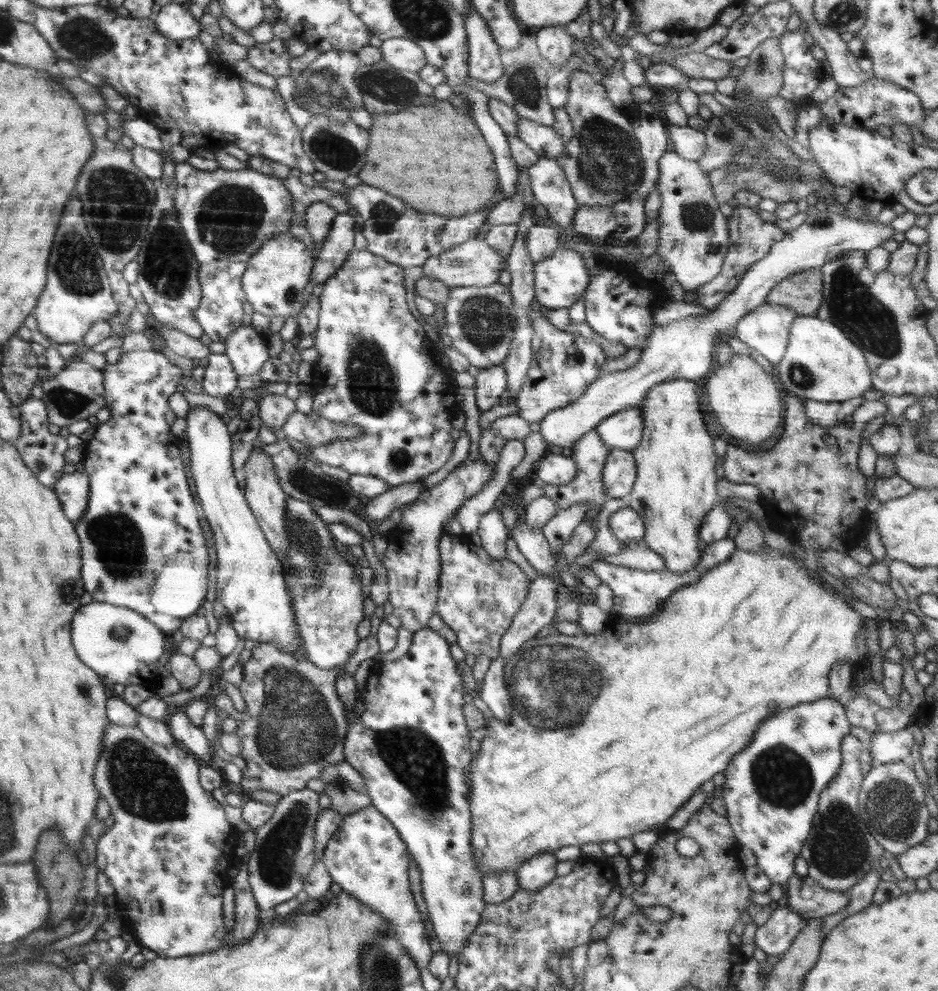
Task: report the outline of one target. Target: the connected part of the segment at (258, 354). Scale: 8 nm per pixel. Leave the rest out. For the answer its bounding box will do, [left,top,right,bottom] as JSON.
[224,325,270,375]

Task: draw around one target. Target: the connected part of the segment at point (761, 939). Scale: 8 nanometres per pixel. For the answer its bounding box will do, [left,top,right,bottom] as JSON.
[755,902,804,956]

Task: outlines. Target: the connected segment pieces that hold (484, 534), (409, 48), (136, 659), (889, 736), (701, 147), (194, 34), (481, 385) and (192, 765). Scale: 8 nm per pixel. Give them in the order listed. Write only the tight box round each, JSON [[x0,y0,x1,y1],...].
[[477,507,508,559],[380,38,427,73],[70,600,166,687],[868,727,914,765],[668,124,706,161],[154,1,202,39],[475,363,506,412],[94,723,240,958]]

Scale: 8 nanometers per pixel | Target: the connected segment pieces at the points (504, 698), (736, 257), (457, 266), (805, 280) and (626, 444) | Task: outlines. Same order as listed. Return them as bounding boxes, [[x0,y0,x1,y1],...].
[[478,656,514,723],[692,205,786,309],[422,238,507,287],[766,268,822,315],[595,406,644,450]]

